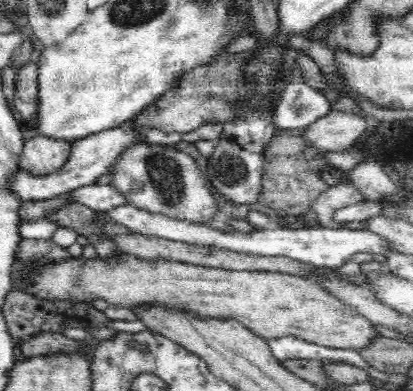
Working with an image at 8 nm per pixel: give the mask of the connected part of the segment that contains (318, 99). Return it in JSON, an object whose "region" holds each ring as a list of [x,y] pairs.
{"region":[[[293,61],[287,69],[288,74],[285,76],[287,83],[281,90],[280,100],[273,110],[272,121],[274,121],[274,127],[278,129],[301,129],[312,124],[317,118],[325,117],[331,111],[330,103],[318,89],[308,86],[296,61]]]}

